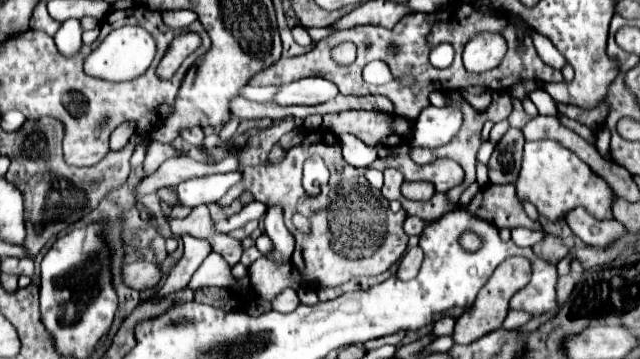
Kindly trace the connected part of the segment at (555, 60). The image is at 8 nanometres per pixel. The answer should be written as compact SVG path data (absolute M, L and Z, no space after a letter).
M533 31L532 40L539 57L544 63L559 70L565 66L566 59L556 50L547 37Z

